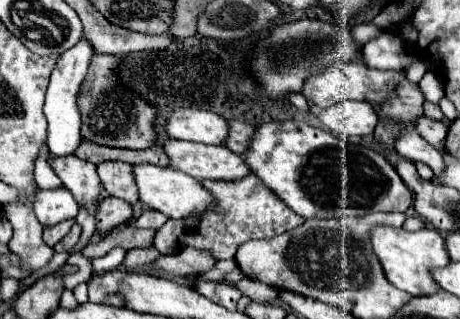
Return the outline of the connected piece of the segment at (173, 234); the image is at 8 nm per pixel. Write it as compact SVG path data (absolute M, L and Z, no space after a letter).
M256 175L244 177L244 181L202 181L202 185L214 193L216 205L212 205L210 213L206 213L202 219L188 219L188 221L172 221L158 229L154 237L154 247L160 253L172 255L184 247L198 247L208 249L212 255L222 259L232 259L236 255L236 249L252 239L270 239L276 235L282 235L298 225L304 223L304 217L288 209L288 205L270 189L264 189L264 183Z

